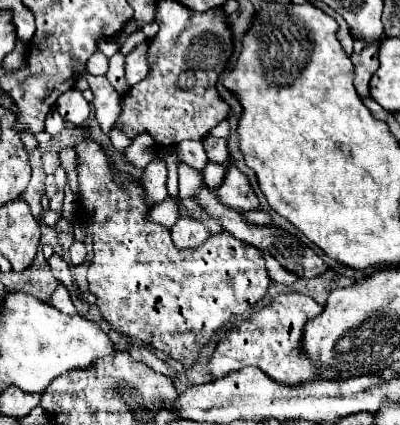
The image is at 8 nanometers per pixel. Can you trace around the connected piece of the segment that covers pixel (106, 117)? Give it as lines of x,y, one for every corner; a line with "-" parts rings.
75,63
75,69
83,79
87,79
89,89
93,91
93,107
95,107
95,119
101,123
101,129
105,133
111,131
115,121
119,119
121,111
121,95
113,89
113,85
107,81
107,77
95,77
83,65

